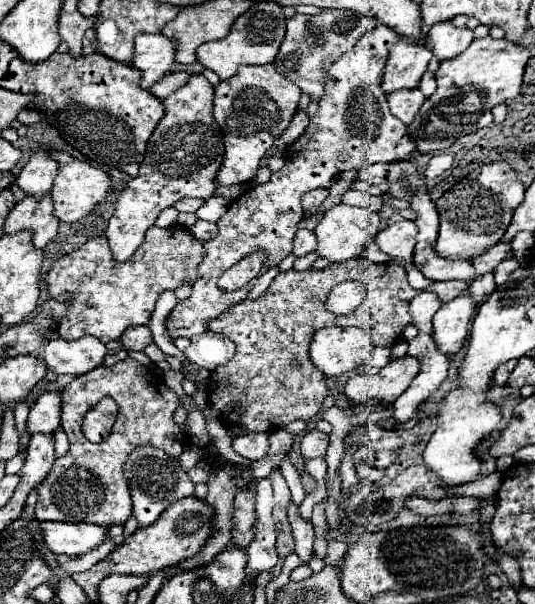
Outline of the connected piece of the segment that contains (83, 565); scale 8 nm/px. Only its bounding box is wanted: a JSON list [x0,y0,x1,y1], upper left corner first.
[58,541,116,573]

